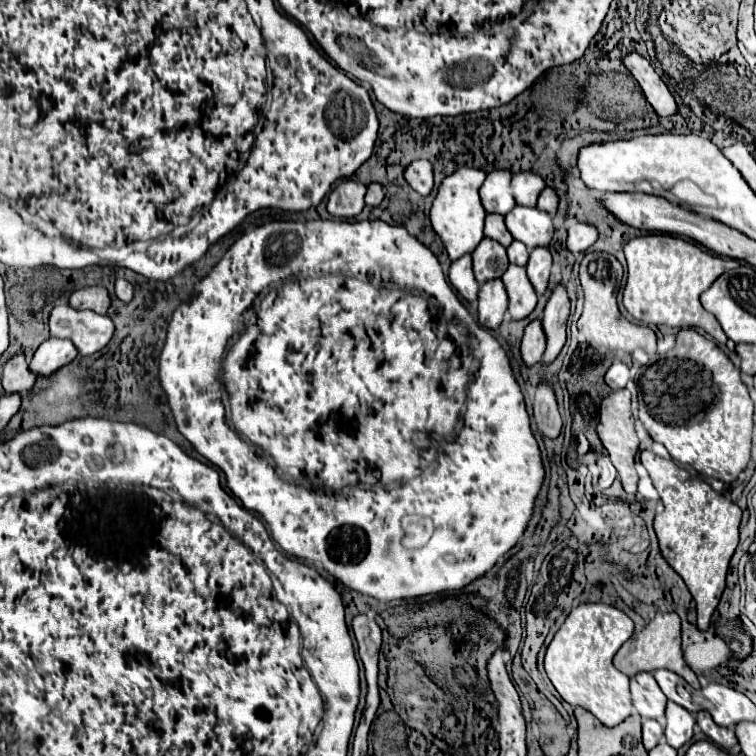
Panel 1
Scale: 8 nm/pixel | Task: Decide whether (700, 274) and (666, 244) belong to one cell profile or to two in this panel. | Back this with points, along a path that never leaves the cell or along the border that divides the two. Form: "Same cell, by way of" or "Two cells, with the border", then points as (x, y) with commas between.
Same cell, by way of (682, 252)

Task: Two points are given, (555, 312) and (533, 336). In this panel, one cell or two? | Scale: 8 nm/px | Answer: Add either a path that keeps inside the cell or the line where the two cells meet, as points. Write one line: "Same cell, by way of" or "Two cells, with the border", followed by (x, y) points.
Two cells, with the border (541, 318), (547, 339), (546, 351), (544, 351), (543, 360)

